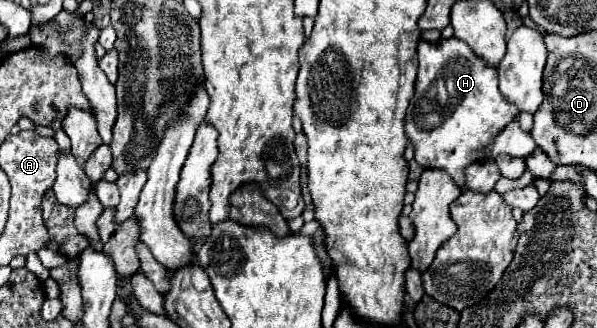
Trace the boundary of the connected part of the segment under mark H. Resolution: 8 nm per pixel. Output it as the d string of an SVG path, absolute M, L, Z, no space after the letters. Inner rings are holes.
M440 38L438 42L420 40L418 62L416 94L406 114L406 134L416 148L414 160L424 168L446 170L456 186L462 186L462 170L476 162L482 148L518 116L516 106L500 94L498 70L476 58L470 46L458 38ZM424 102L430 102L432 110L424 112Z

